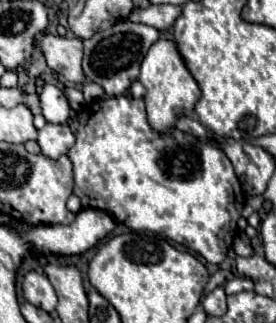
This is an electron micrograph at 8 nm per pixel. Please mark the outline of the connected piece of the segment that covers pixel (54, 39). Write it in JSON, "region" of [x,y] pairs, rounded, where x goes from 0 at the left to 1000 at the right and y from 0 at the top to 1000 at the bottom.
{"region":[[[145,108],[138,146],[152,152],[167,195],[225,245],[254,257],[304,257],[297,220],[297,121],[283,115],[217,115],[217,108]]]}

